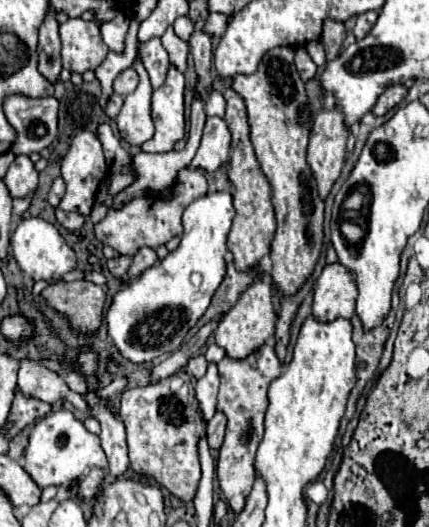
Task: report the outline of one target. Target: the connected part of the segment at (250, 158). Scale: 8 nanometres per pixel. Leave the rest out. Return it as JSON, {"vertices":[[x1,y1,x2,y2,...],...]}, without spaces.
{"vertices":[[227,89,225,93,227,101,227,111,225,111,225,121,231,131,231,153,229,153,229,165,227,165,227,175,233,185,233,207,235,207,235,219,233,227,227,239,227,247,235,257,235,267,237,269,249,269,261,261,263,255,269,253,273,235,275,235,275,213,271,205,271,185,267,177,263,175,251,141,249,141,249,125,247,125,247,111,243,99,233,91]]}

